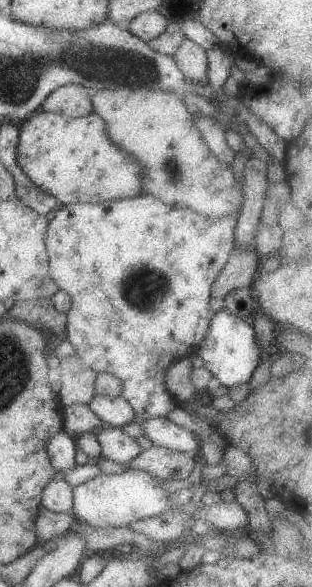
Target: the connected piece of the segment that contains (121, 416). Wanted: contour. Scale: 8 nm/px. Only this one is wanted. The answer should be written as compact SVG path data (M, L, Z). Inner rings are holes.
M93 394L87 402L89 409L102 421L101 426L121 427L133 419L131 406L120 395L107 397Z

